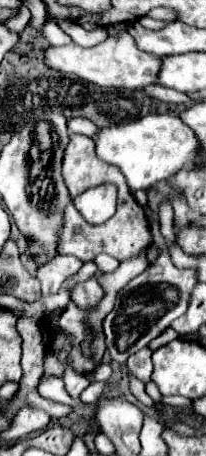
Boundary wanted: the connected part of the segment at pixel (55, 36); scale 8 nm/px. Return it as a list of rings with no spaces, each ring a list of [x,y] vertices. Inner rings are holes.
[[[51,21],[43,25],[41,35],[47,37],[47,41],[49,41],[51,45],[67,45],[67,43],[71,41],[71,39],[61,31],[61,27],[59,27],[57,23],[51,23]]]

